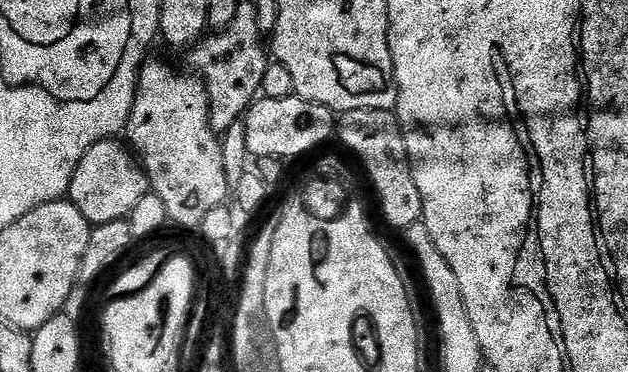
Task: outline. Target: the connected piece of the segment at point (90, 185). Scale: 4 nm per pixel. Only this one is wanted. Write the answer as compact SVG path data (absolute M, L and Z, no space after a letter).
M111 139L96 143L87 151L84 159L80 159L72 175L68 199L77 207L80 215L95 226L127 220L136 203L140 203L140 199L144 199L149 192L150 181L137 156L121 140Z

